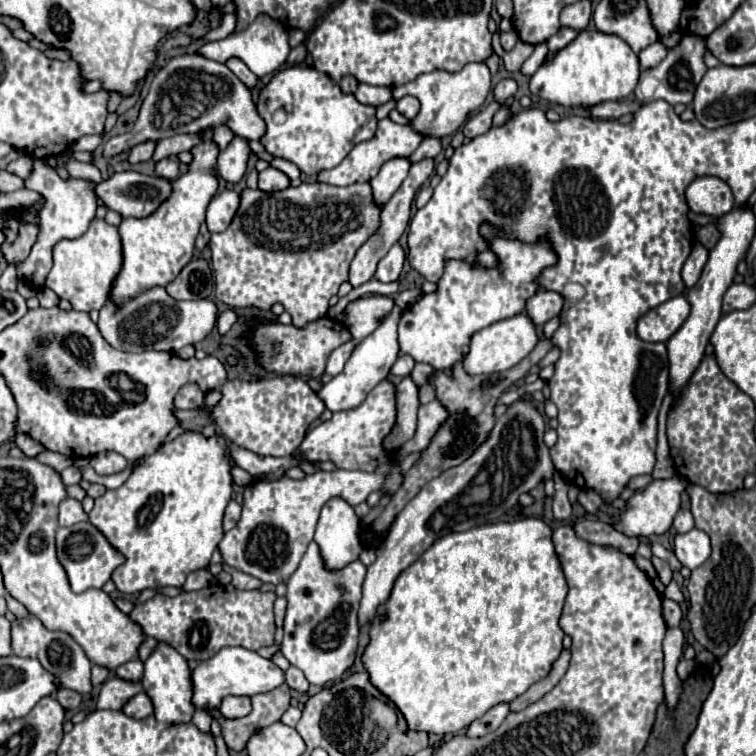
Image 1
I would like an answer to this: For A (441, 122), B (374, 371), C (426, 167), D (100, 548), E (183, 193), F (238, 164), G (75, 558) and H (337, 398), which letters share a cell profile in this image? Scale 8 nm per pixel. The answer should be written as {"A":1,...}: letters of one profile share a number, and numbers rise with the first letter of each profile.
{"A":1,"B":2,"C":3,"D":4,"E":5,"F":6,"G":4,"H":2}

